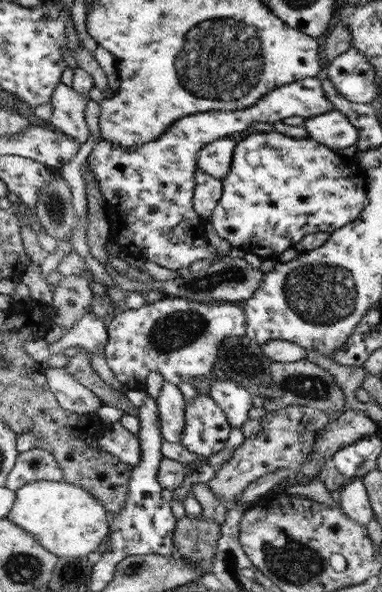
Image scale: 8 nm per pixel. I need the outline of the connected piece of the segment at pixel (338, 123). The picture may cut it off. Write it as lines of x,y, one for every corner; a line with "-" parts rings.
337,110
307,118
302,126
307,129
308,138
331,147
331,150
349,148
357,145
359,140
358,128

